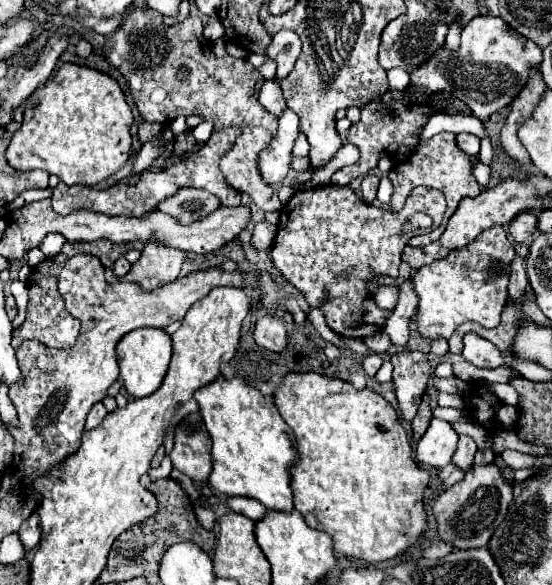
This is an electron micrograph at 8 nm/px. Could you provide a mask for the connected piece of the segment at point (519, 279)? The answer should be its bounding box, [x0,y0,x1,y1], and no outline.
[508,254,528,300]

